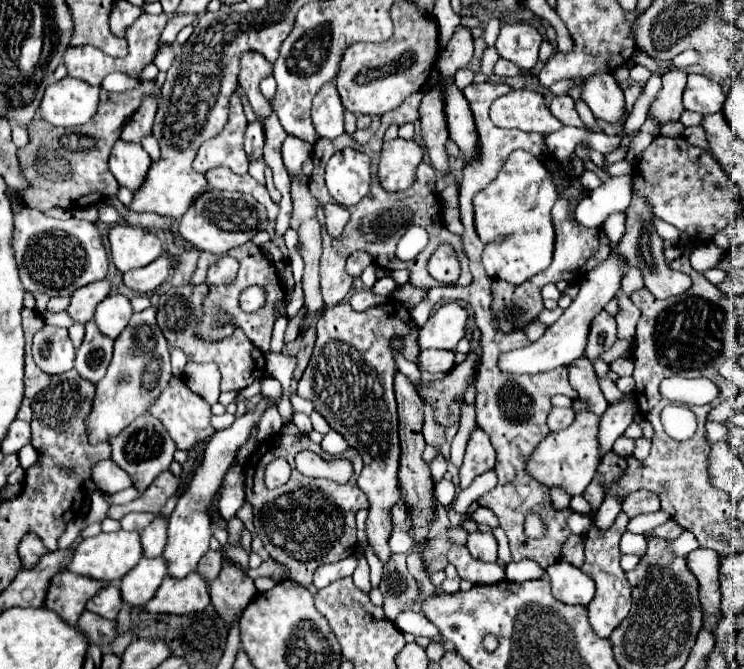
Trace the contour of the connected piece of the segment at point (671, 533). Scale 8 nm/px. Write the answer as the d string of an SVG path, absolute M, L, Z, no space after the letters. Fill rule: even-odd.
M668 520L664 526L656 528L652 534L656 534L656 536L664 536L664 538L676 538L676 536L680 536L682 532L684 532L684 528L682 528L678 522Z

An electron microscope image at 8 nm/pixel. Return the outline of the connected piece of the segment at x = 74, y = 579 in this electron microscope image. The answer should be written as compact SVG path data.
M64 570L52 578L52 584L50 584L48 596L46 596L46 608L54 610L68 624L76 626L78 616L84 612L86 602L94 594L98 594L98 590L102 590L106 584L110 584L110 582L94 580L88 576L78 576L74 572Z

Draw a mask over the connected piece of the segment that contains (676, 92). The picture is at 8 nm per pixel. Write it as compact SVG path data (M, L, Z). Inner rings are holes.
M670 70L662 76L662 90L658 92L658 98L650 106L650 114L658 118L660 124L669 121L680 120L685 108L682 103L682 95L686 87L686 72L682 70Z

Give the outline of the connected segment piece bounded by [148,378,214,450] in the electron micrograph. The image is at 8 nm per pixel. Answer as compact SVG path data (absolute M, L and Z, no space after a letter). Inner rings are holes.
M180 378L170 380L168 388L160 394L160 398L152 404L148 412L158 420L162 420L162 424L166 426L166 430L170 432L170 436L174 438L180 450L190 450L196 442L206 440L214 434L214 428L210 426L210 416L212 416L210 404L204 402L198 394L194 394Z

